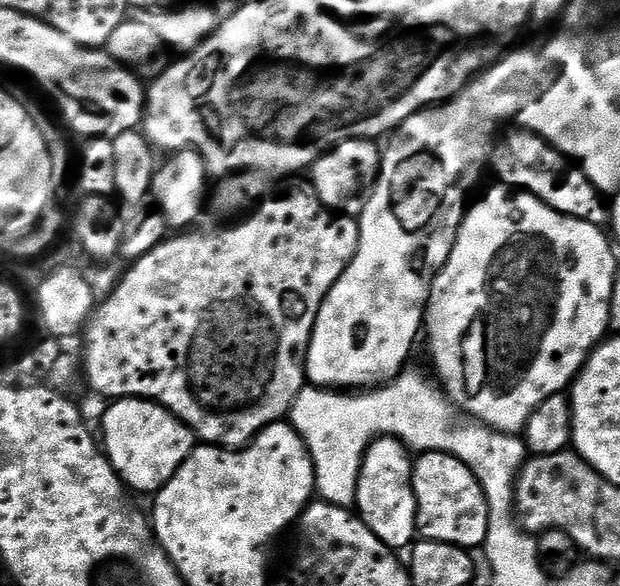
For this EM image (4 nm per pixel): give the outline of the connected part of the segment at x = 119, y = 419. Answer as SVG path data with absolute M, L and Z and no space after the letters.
M118 399L104 415L103 454L108 456L112 467L119 475L125 488L136 491L161 491L172 480L177 469L190 457L190 453L198 446L196 435L178 417L174 417L167 409L149 399Z

